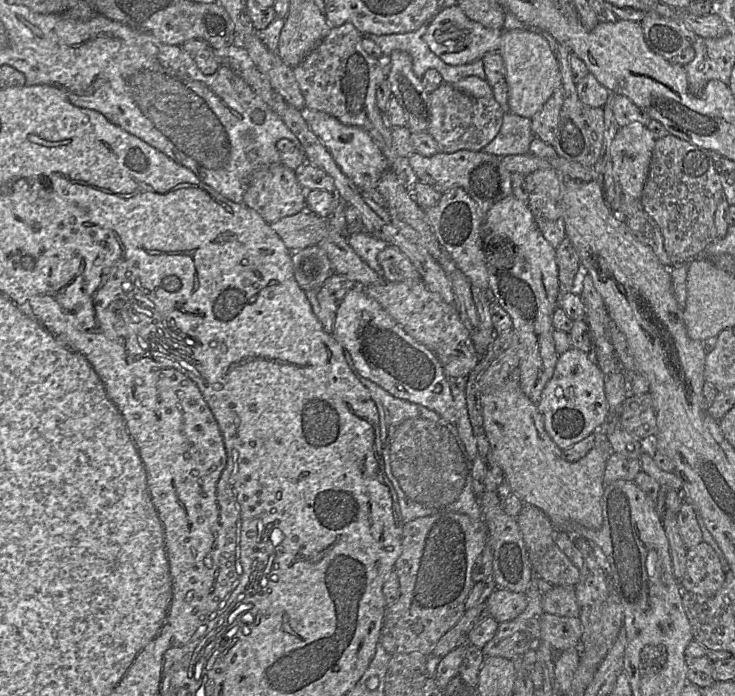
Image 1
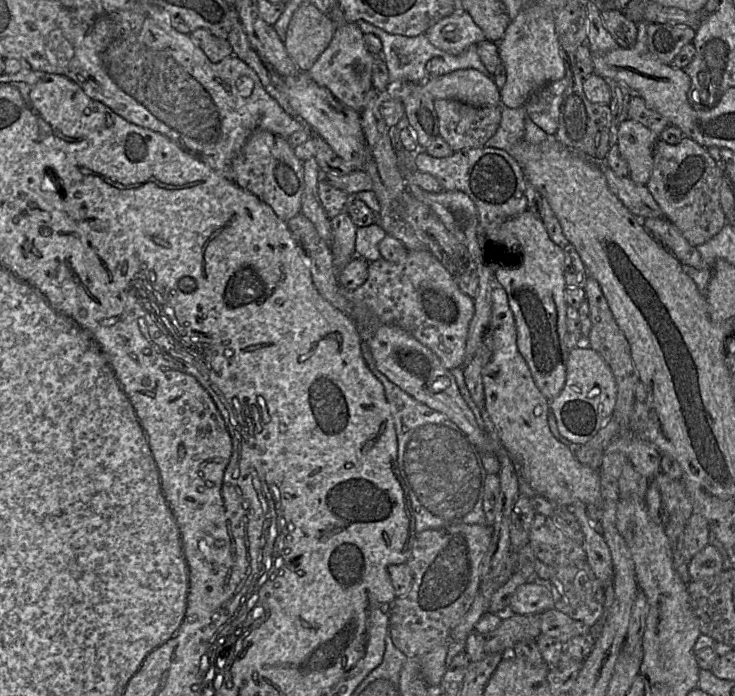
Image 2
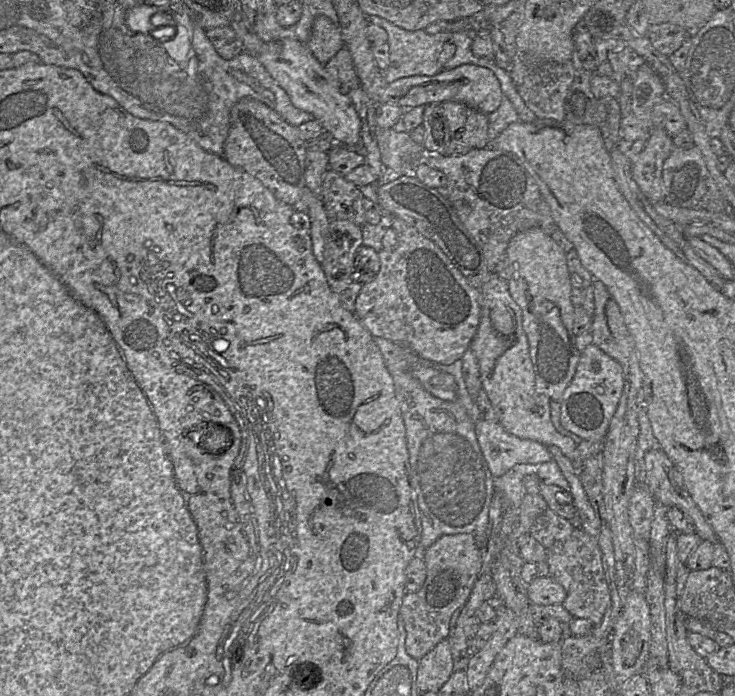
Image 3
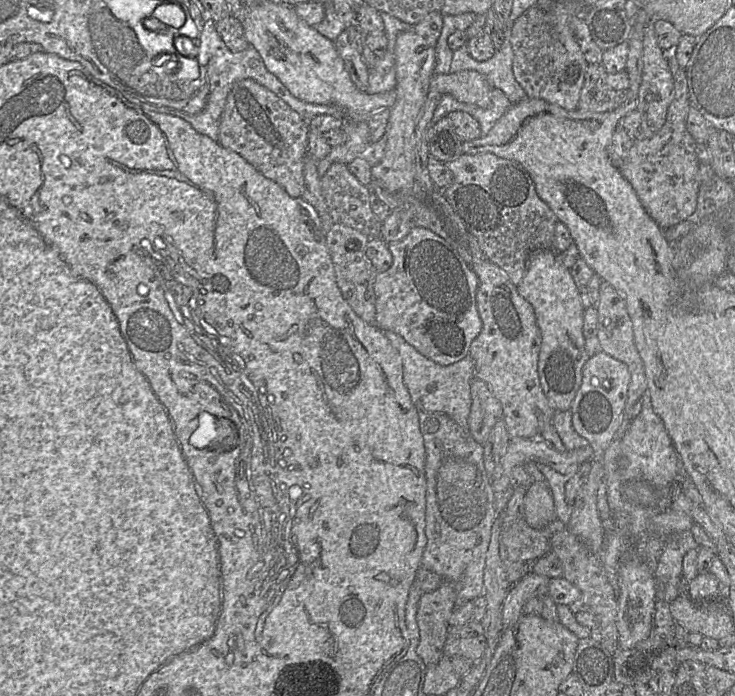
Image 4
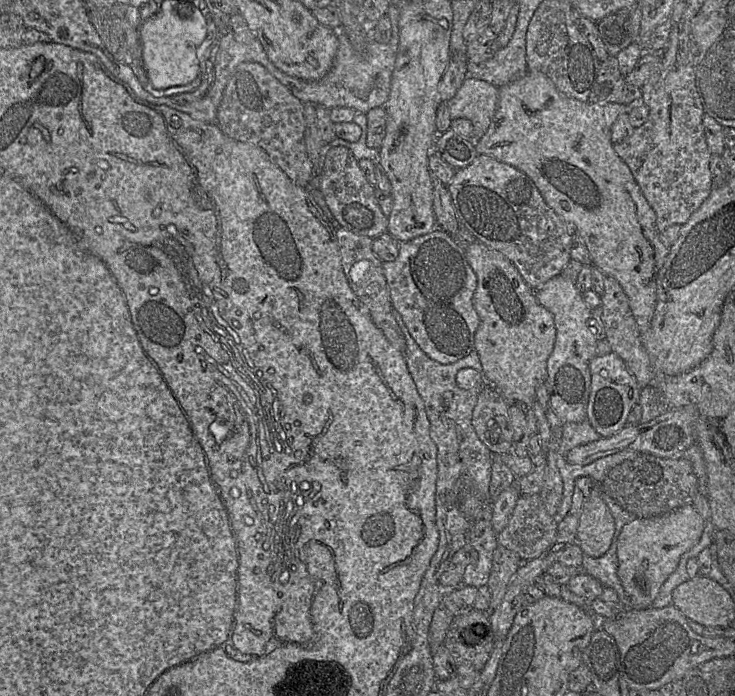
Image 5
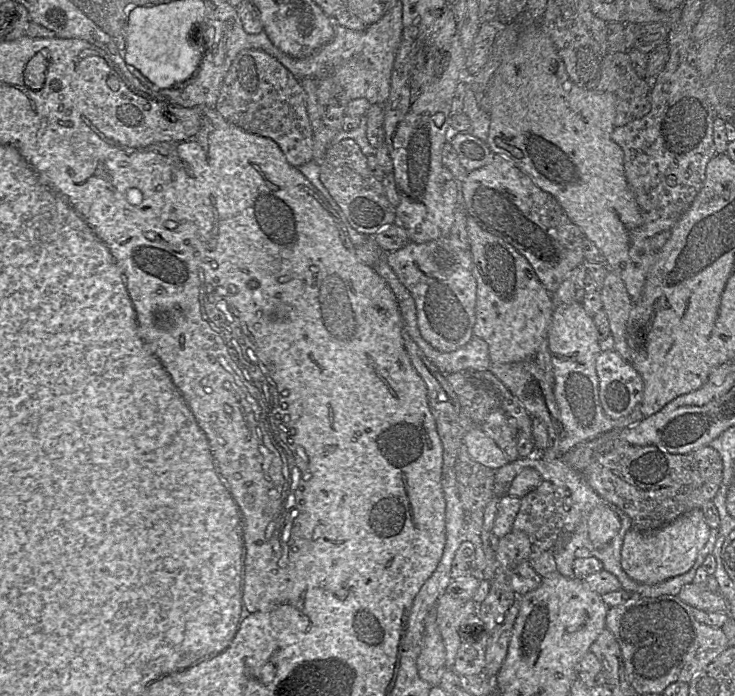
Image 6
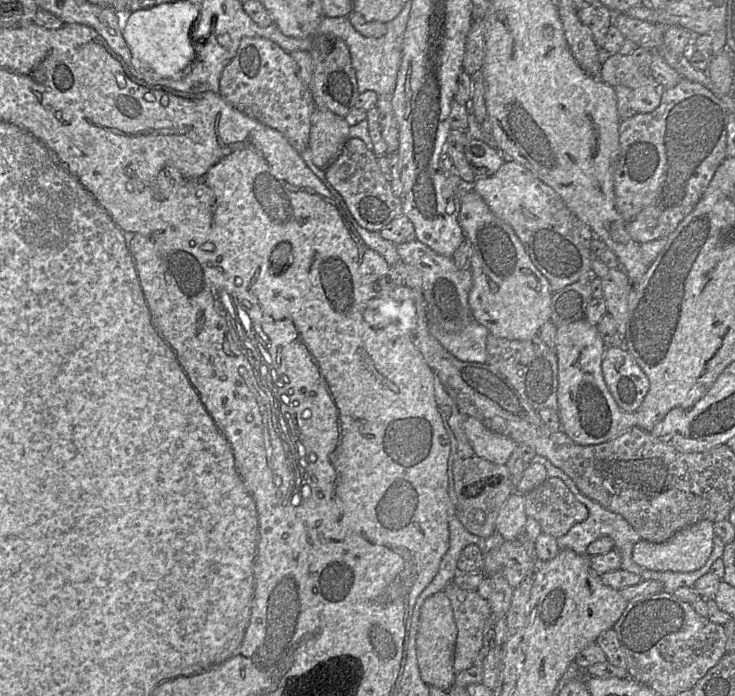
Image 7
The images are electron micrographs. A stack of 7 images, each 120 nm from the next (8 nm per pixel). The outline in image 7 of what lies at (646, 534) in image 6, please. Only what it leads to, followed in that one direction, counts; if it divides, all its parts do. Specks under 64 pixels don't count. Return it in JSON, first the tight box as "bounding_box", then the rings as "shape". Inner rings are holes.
{"bounding_box":[632,520,713,572],"shape":[[[702,520],[675,533],[668,541],[653,543],[641,539],[632,551],[633,561],[641,567],[654,571],[690,572],[701,568],[713,549],[713,522]]]}

